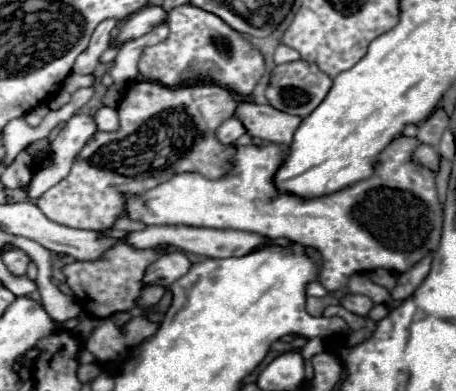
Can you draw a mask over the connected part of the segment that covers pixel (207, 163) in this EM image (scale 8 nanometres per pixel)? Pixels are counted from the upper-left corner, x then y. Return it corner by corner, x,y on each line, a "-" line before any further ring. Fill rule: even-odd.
156,82
132,84
118,104
120,130
96,132
76,156
70,174
44,192
36,206
62,226
108,230
116,218
124,216
124,194
140,196
178,172
224,176
234,148
220,144
214,132
232,116
236,104
232,92
218,84
182,88
166,88

